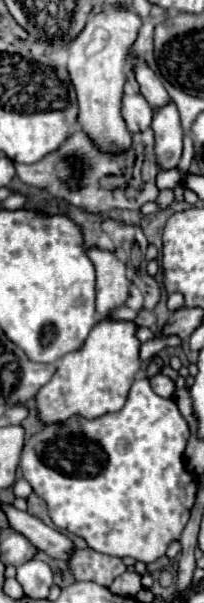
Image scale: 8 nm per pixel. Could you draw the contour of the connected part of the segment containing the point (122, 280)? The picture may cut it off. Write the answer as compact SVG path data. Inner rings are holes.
M101 248L87 250L89 260L95 266L97 274L97 312L99 316L107 316L113 308L121 306L129 296L129 276L125 262L121 262L113 252Z

